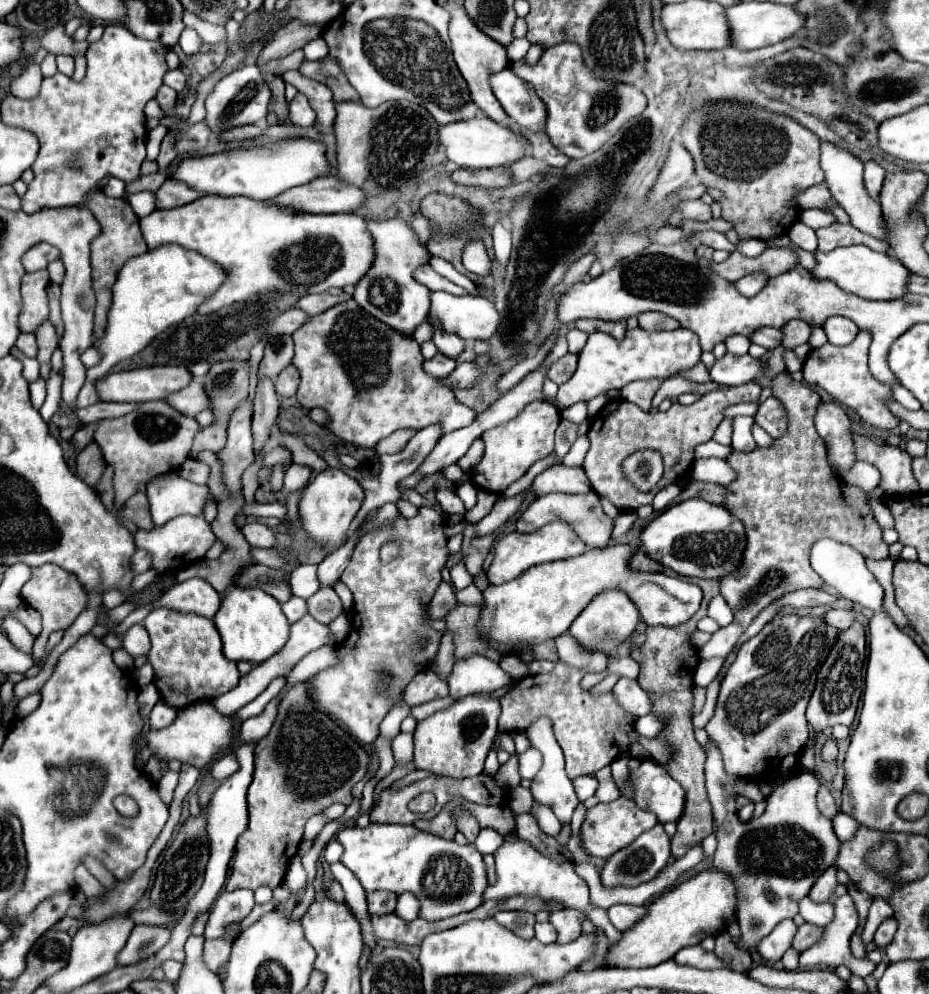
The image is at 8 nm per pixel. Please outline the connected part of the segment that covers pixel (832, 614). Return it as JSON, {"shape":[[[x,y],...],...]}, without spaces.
{"shape":[[[832,608],[824,614],[824,618],[826,618],[826,622],[830,622],[830,626],[836,626],[840,630],[846,630],[856,622],[856,616],[852,610],[834,610]]]}

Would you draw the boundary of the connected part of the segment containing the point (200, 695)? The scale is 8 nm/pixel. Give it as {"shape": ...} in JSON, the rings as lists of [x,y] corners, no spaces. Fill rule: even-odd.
{"shape":[[[152,608],[144,618],[144,626],[152,640],[148,662],[154,666],[154,684],[162,700],[174,710],[194,702],[214,700],[238,686],[240,672],[236,664],[222,654],[222,640],[210,618],[170,608]]]}

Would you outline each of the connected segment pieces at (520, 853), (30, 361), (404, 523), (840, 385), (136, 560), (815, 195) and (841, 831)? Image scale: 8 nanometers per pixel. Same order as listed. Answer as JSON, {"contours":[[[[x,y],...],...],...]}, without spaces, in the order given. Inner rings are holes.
{"contours":[[[[516,840],[516,842],[504,842],[496,854],[496,884],[488,886],[482,894],[484,900],[502,900],[502,898],[510,898],[510,896],[538,896],[538,898],[546,898],[546,900],[554,900],[558,904],[562,904],[564,908],[574,908],[574,910],[582,910],[588,914],[588,918],[594,922],[594,926],[598,926],[600,930],[604,930],[608,944],[612,946],[622,932],[618,932],[612,922],[608,920],[608,914],[604,908],[596,908],[590,904],[588,898],[588,884],[574,872],[574,864],[556,864],[554,860],[542,856],[530,842],[526,840]]],[[[13,347],[10,353],[22,362],[23,376],[29,383],[40,377],[40,365],[36,358],[28,358],[16,347]]],[[[422,506],[412,520],[404,516],[396,518],[394,526],[382,526],[358,542],[340,578],[354,594],[352,630],[346,642],[336,648],[338,664],[314,674],[306,684],[316,708],[330,714],[360,744],[376,740],[380,722],[392,704],[402,700],[410,680],[426,670],[438,654],[442,632],[430,626],[428,604],[442,582],[440,572],[450,556],[444,524],[444,516],[428,506]],[[392,536],[400,542],[402,552],[396,560],[382,564],[378,556],[380,546]],[[418,636],[430,640],[424,650],[412,648]]],[[[860,330],[856,340],[850,342],[848,346],[826,344],[822,348],[812,350],[802,368],[804,382],[824,388],[836,402],[856,410],[866,424],[882,430],[892,430],[898,426],[900,420],[886,406],[886,402],[892,398],[890,386],[882,386],[882,382],[878,384],[868,370],[868,346],[870,346],[870,336],[866,334],[866,330]]],[[[138,550],[132,558],[132,566],[134,566],[134,572],[140,574],[140,572],[146,572],[152,568],[152,562],[150,562],[150,554],[144,552],[144,550]]],[[[818,184],[818,186],[812,186],[810,190],[802,192],[798,198],[796,198],[796,204],[804,210],[804,208],[820,208],[820,210],[830,210],[832,206],[832,194],[830,190],[824,186],[824,184]]],[[[842,812],[832,822],[834,822],[834,832],[838,834],[838,839],[841,842],[852,838],[858,830],[858,822],[854,818],[850,818],[848,814],[842,814]]]]}

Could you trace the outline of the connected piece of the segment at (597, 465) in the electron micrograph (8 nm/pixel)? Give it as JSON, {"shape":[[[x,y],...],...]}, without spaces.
{"shape":[[[744,384],[738,388],[724,388],[710,392],[690,406],[682,406],[676,402],[666,412],[644,412],[632,402],[612,400],[592,418],[592,426],[588,432],[592,446],[584,458],[582,468],[588,476],[592,490],[598,496],[608,498],[620,512],[634,512],[644,504],[652,504],[650,494],[638,494],[638,490],[634,490],[634,486],[630,486],[630,482],[622,478],[622,466],[620,466],[622,458],[626,458],[626,454],[632,454],[634,450],[644,450],[644,448],[658,450],[664,458],[664,468],[666,468],[662,478],[664,486],[676,484],[678,480],[690,474],[694,462],[694,448],[702,442],[712,440],[714,430],[724,420],[724,410],[740,402],[758,402],[758,398],[760,398],[760,386]]]}

